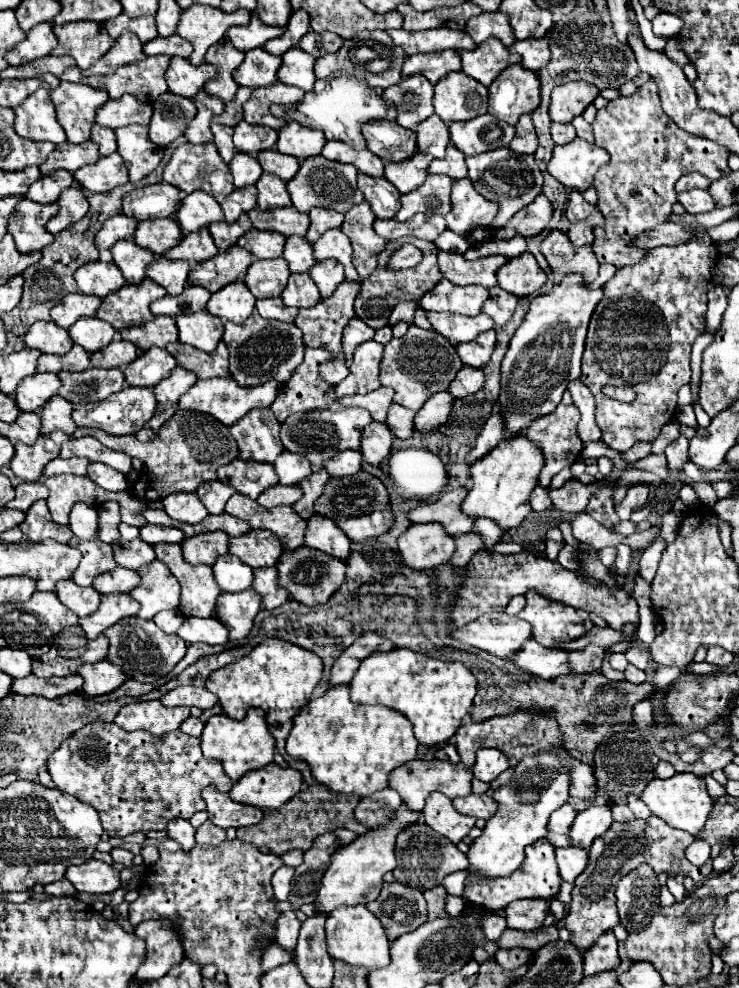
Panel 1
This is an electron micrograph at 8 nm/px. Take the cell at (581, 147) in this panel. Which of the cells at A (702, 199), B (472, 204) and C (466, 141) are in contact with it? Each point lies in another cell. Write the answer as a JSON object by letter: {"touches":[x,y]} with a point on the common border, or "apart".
{"A":"apart","B":"apart","C":"apart"}

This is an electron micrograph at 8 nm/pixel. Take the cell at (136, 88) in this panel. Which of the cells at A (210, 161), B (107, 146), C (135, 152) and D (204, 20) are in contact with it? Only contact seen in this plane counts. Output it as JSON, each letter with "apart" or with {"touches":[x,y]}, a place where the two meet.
{"A":"apart","B":"apart","C":"apart","D":"apart"}

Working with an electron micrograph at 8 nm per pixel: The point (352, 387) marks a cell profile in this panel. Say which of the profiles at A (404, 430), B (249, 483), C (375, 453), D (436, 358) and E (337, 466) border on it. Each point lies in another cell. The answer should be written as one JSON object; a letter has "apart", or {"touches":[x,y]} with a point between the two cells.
{"A":"apart","B":"apart","C":"apart","D":{"touches":[379,365]},"E":"apart"}

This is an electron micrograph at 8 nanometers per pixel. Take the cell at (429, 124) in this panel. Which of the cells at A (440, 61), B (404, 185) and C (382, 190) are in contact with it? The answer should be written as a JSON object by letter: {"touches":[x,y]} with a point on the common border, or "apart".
{"A":"apart","B":{"touches":[425,153]},"C":"apart"}

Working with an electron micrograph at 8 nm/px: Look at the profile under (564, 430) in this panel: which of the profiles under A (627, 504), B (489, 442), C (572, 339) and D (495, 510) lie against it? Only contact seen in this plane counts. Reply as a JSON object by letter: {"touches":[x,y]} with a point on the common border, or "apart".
{"A":"apart","B":"apart","C":{"touches":[546,413]},"D":{"touches":[540,452]}}

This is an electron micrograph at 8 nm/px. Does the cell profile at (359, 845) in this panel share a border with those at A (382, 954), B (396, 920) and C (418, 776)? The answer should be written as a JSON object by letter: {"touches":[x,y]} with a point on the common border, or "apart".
{"A":{"touches":[345,906]},"B":{"touches":[377,896]},"C":{"touches":[409,808]}}

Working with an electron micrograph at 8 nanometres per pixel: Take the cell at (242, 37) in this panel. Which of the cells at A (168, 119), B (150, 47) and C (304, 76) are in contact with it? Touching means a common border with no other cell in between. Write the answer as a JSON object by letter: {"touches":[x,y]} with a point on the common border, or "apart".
{"A":"apart","B":"apart","C":"apart"}

